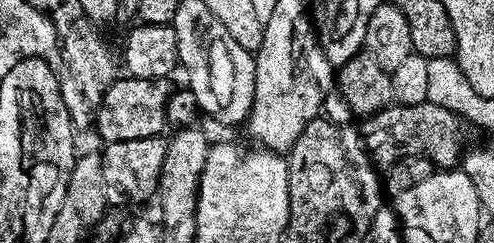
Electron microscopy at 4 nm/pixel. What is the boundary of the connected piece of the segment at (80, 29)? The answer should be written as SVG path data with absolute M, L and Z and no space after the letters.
M79 19L68 30L63 30L62 40L58 45L58 76L62 99L66 103L66 111L70 115L73 126L77 130L84 129L96 120L96 113L100 110L100 104L104 93L110 88L113 81L117 80L116 65L118 69L118 57L112 54L108 41L103 37L101 26L87 20Z

